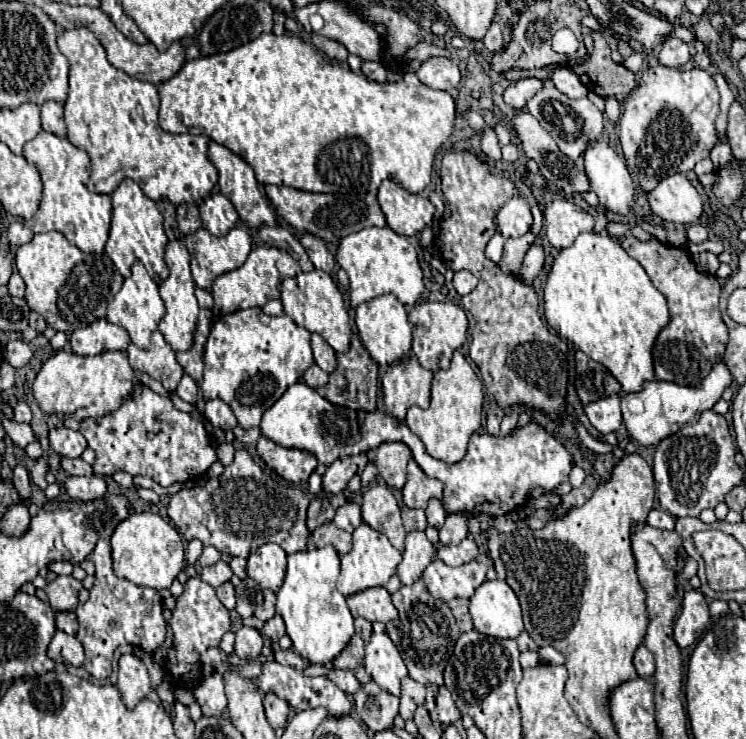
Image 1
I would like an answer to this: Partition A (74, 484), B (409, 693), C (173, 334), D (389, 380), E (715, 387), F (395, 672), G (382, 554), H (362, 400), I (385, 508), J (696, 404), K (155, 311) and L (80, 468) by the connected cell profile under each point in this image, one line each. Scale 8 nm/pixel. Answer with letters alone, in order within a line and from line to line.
A
B
C
D
E J
F
G
H
I
K
L

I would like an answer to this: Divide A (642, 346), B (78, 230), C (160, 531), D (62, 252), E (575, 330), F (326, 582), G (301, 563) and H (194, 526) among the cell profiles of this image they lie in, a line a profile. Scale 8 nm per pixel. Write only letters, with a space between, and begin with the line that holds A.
A E
B
C
D
F G
H

